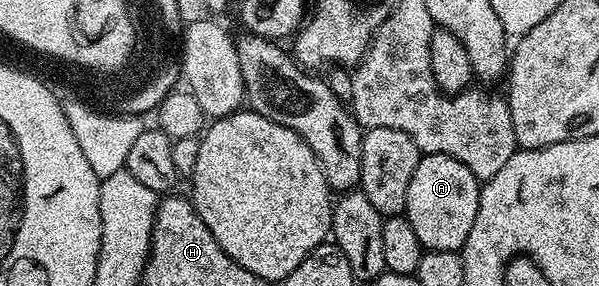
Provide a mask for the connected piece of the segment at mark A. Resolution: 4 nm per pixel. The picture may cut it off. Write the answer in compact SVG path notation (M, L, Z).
M422 155L416 165L416 173L412 173L412 181L408 181L408 201L406 202L406 220L412 225L416 237L420 237L420 245L427 251L461 252L468 232L472 229L472 221L476 221L476 209L480 201L480 181L456 157L451 155Z

